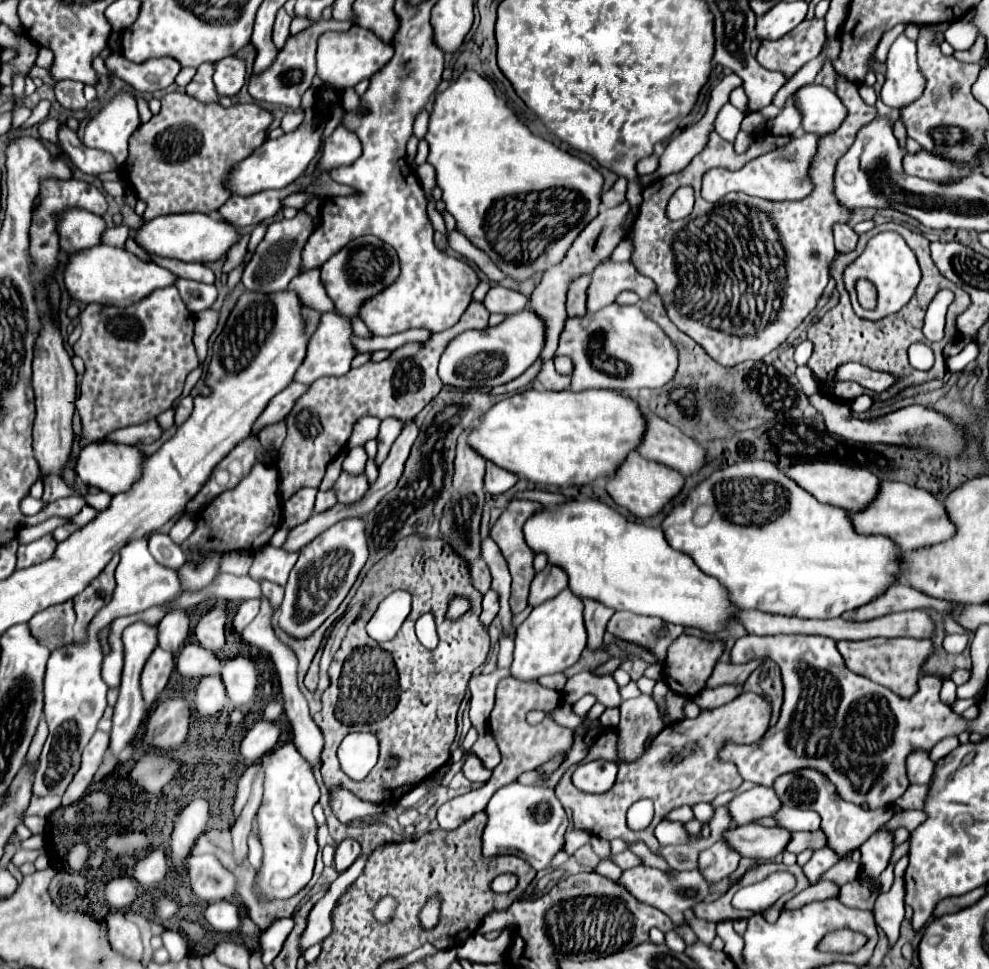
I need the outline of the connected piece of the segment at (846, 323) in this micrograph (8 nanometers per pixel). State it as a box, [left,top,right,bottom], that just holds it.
[808,223,970,401]

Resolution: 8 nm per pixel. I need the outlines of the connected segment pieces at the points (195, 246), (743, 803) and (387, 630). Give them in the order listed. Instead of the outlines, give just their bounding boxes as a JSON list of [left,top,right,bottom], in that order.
[[130,215,240,261],[728,787,782,825],[366,591,410,643]]

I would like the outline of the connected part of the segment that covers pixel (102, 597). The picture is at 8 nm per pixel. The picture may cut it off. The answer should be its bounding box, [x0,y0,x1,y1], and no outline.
[74,555,120,641]

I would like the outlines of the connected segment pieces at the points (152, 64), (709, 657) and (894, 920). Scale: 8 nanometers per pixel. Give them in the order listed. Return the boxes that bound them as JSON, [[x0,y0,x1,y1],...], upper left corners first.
[[104,53,180,93],[664,635,726,697],[874,878,905,945]]

